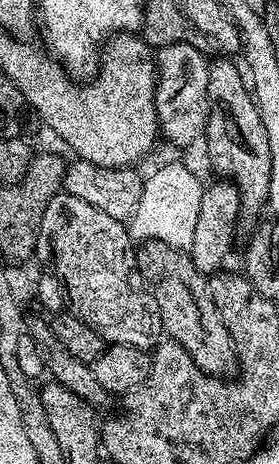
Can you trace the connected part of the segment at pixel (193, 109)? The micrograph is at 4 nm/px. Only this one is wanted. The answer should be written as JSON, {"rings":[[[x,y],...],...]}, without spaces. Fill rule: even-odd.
{"rings":[[[177,43],[167,47],[159,47],[156,51],[158,65],[158,80],[154,90],[154,104],[158,114],[158,130],[163,140],[175,143],[178,147],[190,147],[201,140],[206,134],[206,122],[210,116],[210,102],[208,101],[208,73],[211,60],[202,56],[203,48],[194,43]]]}

